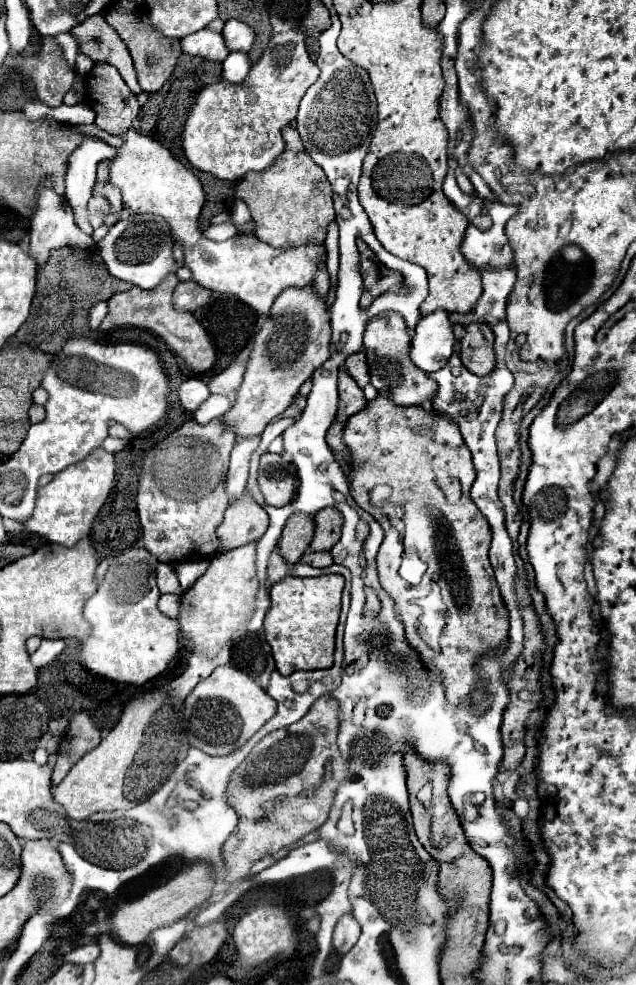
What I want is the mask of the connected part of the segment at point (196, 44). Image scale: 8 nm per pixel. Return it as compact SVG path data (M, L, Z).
M208 28L198 30L194 34L188 34L186 38L182 38L180 44L182 44L184 54L204 56L204 58L214 60L214 62L222 62L230 54L222 32L214 32Z

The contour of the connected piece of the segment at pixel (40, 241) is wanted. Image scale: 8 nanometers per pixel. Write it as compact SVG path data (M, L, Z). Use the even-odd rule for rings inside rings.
M46 178L40 186L40 194L38 194L38 200L36 200L36 208L34 208L34 214L32 214L32 222L30 222L30 256L38 262L38 266L42 266L46 260L48 260L48 252L52 248L78 248L78 250L86 250L86 248L92 248L96 242L92 240L92 236L84 234L76 222L74 222L74 214L72 214L72 208L70 204L66 202L64 196L56 194L52 190L52 184L50 184L50 178Z

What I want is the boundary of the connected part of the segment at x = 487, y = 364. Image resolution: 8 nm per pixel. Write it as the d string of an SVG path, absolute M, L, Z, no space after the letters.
M488 324L466 326L466 336L460 340L460 358L476 376L488 376L496 368L494 332Z

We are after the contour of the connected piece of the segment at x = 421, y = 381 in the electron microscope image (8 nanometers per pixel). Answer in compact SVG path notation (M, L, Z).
M394 312L376 316L374 322L370 322L370 326L366 326L364 348L366 348L368 368L370 368L370 376L372 376L372 386L378 392L388 394L392 398L392 402L398 406L420 406L424 402L432 402L438 386L426 372L422 372L420 368L416 368L412 364L410 336L408 336L408 328L406 328L406 322L402 316L398 316Z

